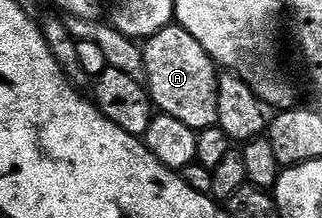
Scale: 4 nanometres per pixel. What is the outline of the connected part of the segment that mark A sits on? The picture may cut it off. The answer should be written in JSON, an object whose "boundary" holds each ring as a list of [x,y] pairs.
{"boundary":[[[172,24],[142,43],[147,93],[151,95],[154,109],[161,114],[189,124],[201,131],[217,123],[217,84],[219,74],[211,57],[193,40],[185,27]]]}

